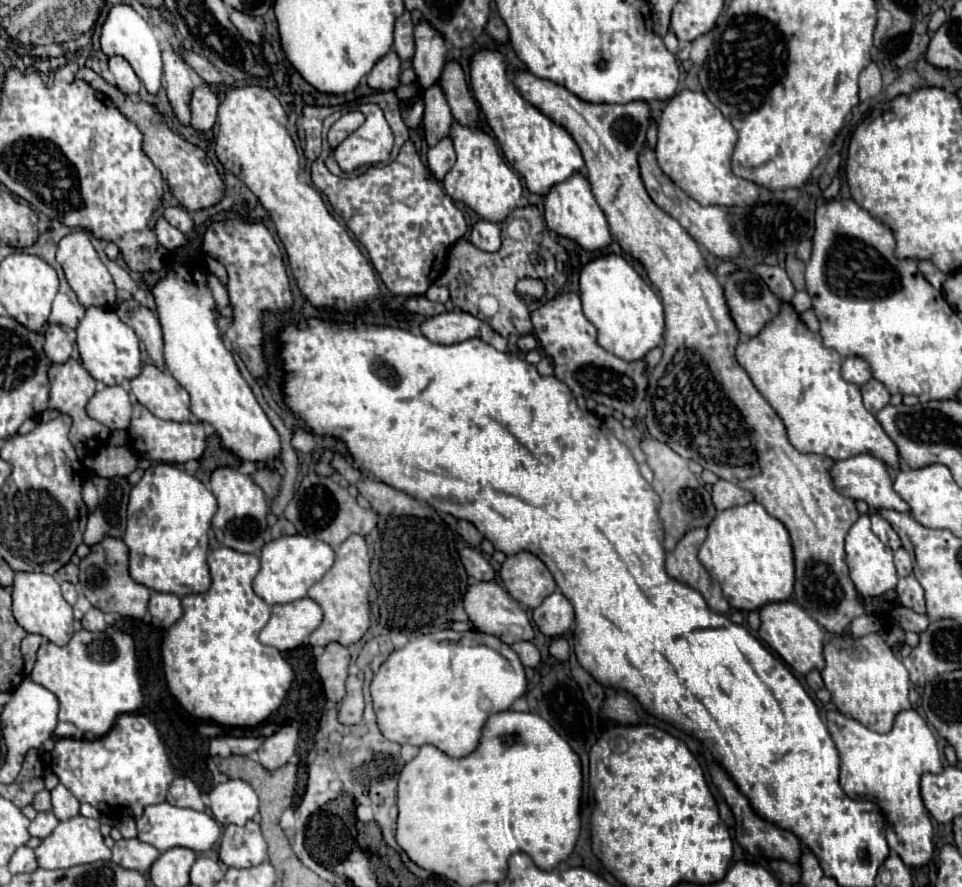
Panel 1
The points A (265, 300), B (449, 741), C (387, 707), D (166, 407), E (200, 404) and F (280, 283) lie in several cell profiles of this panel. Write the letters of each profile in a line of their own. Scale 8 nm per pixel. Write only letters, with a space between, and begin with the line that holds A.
A F
B C
D
E

